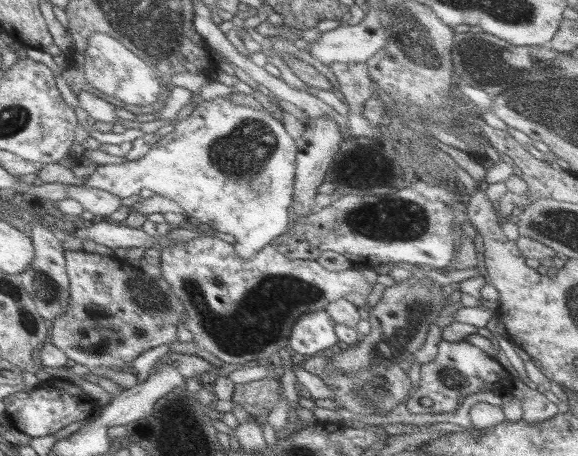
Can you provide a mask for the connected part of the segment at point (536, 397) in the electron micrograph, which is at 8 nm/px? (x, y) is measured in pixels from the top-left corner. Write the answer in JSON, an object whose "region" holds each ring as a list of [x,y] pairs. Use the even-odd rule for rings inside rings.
{"region":[[[520,379],[513,380],[515,381],[513,396],[515,395],[515,398],[517,397],[522,404],[523,423],[537,425],[537,423],[543,423],[560,413],[558,405],[549,401],[539,390],[530,389],[525,383],[521,383]]]}

